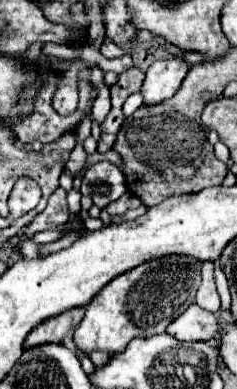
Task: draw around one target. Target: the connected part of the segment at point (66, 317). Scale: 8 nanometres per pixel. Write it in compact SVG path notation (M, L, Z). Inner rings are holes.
M71 308L69 312L61 312L61 316L51 316L33 332L29 332L25 340L25 348L31 348L35 344L47 344L47 342L61 342L61 338L69 332L71 326L77 326L81 318L85 316L85 308Z

